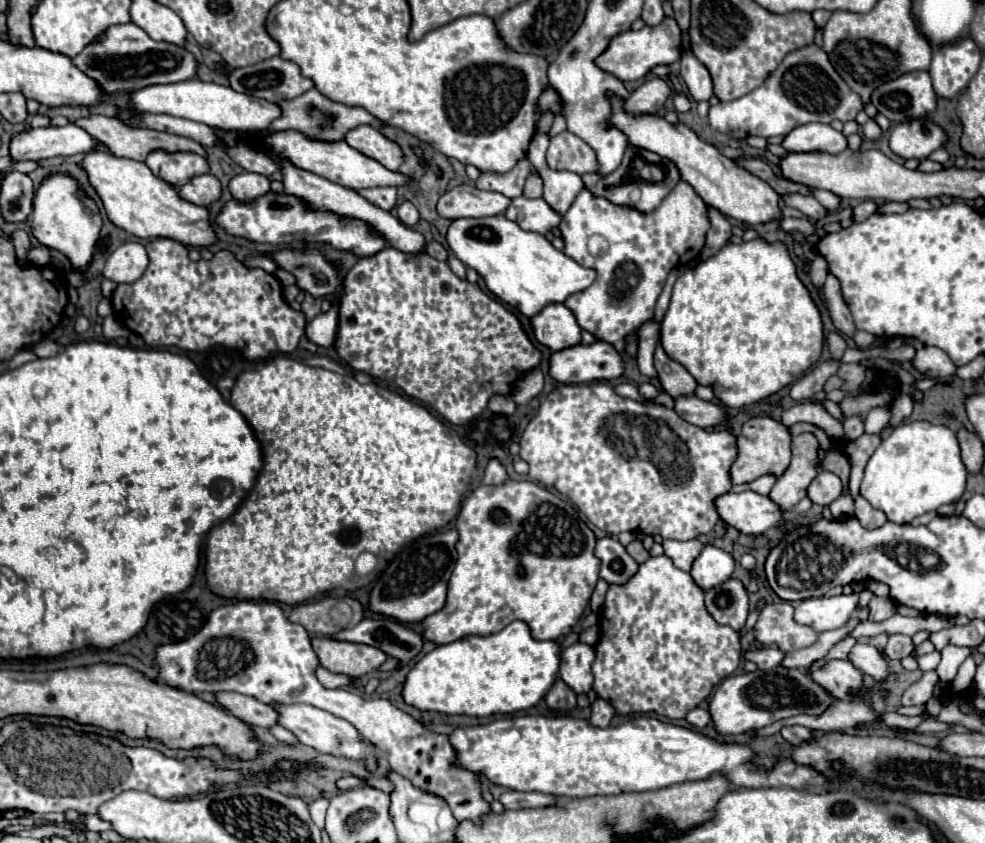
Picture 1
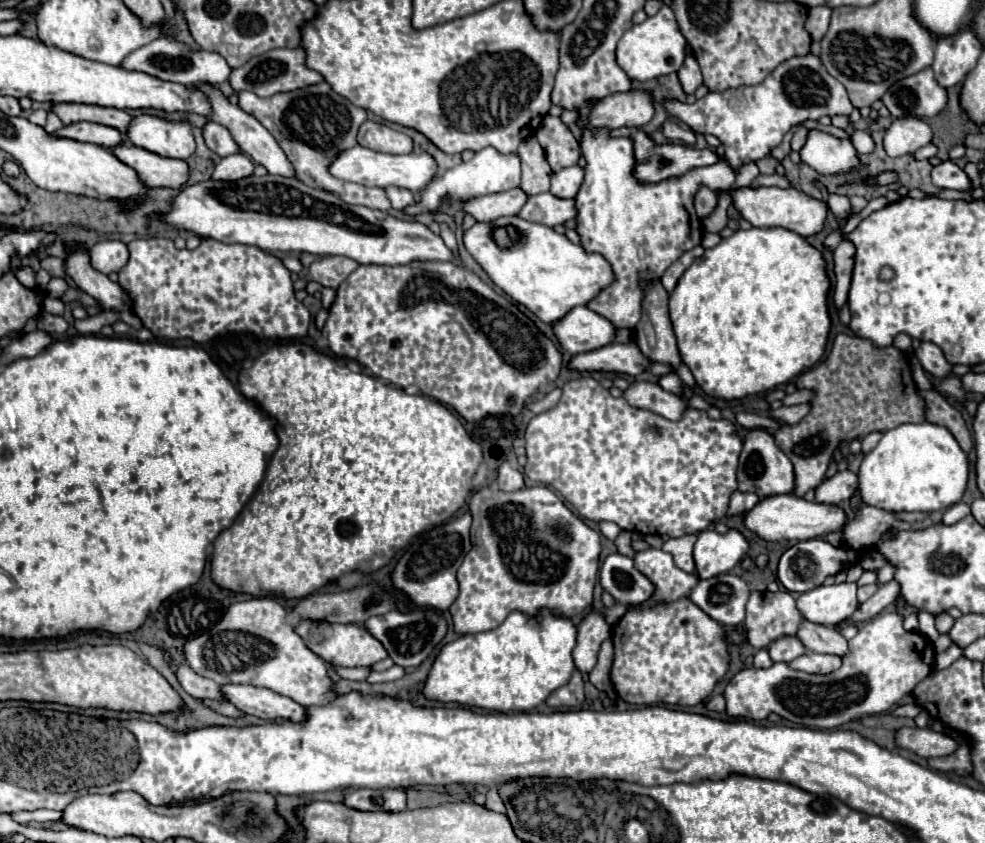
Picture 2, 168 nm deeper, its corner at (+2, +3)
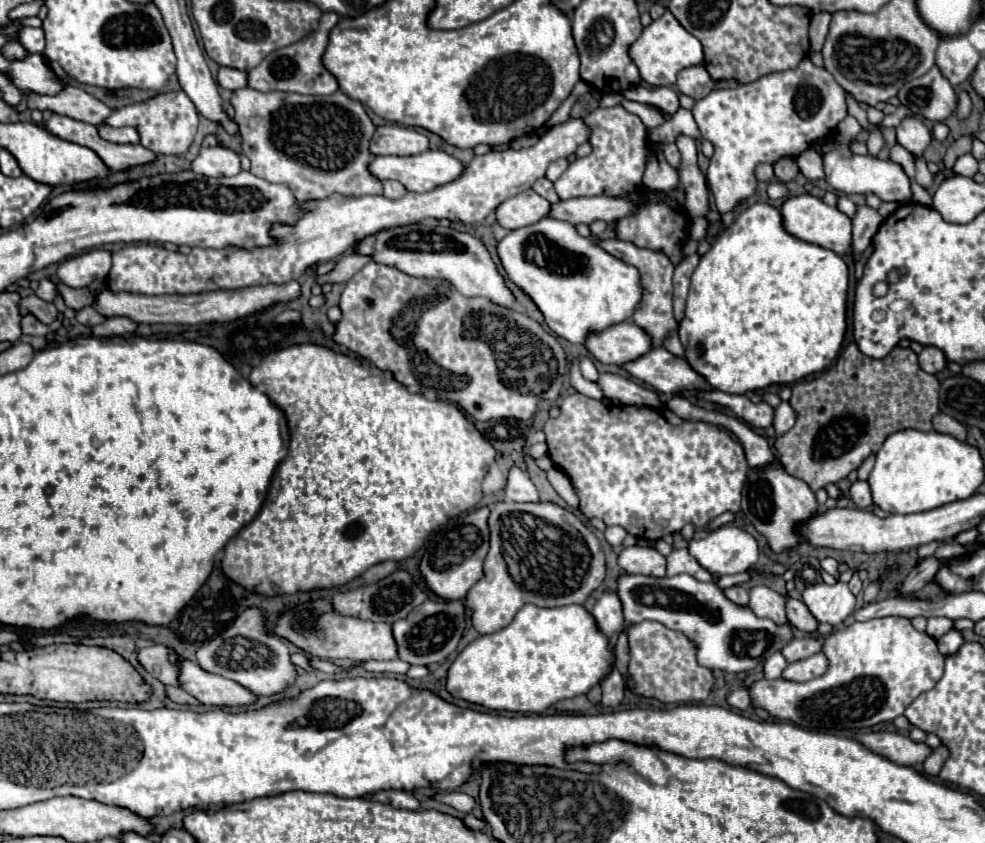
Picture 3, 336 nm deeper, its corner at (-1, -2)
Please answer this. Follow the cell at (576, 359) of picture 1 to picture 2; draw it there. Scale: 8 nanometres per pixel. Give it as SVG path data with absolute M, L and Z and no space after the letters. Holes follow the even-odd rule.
M612 342L606 348L598 348L594 352L576 354L570 362L574 370L604 370L604 372L622 372L630 376L642 374L652 360L642 354L636 342L620 344Z

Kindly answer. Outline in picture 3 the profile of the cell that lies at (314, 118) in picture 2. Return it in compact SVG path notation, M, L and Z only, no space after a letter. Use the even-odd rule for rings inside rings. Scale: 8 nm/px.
M249 87L233 91L231 105L235 107L235 121L239 123L243 153L251 161L251 173L269 181L285 183L293 189L299 201L327 199L333 193L343 197L381 195L383 183L369 177L367 163L373 159L369 153L369 141L375 133L373 121L367 117L365 107L359 101L349 99L341 91L333 95L299 95L299 93L261 93Z

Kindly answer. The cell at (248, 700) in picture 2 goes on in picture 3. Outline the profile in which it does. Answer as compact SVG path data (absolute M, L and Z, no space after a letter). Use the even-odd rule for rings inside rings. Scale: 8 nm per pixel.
M181 661L181 689L197 697L205 705L215 707L247 707L257 701L257 695L243 685L237 685L235 681L229 681L225 677L217 677L213 673L205 673L199 665L191 661Z

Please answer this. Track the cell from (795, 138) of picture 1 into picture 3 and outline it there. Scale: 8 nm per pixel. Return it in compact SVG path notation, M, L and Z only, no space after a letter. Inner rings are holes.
M839 145L837 149L823 155L823 169L827 183L843 193L875 193L883 201L911 201L911 187L909 177L903 173L901 165L893 161L881 161L871 155L853 155L847 145Z

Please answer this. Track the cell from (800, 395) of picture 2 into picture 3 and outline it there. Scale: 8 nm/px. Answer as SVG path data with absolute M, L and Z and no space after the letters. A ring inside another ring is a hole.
M781 403L777 409L775 409L775 421L773 421L773 427L777 431L777 435L781 433L787 433L791 427L793 427L793 421L795 421L795 411L789 403Z

